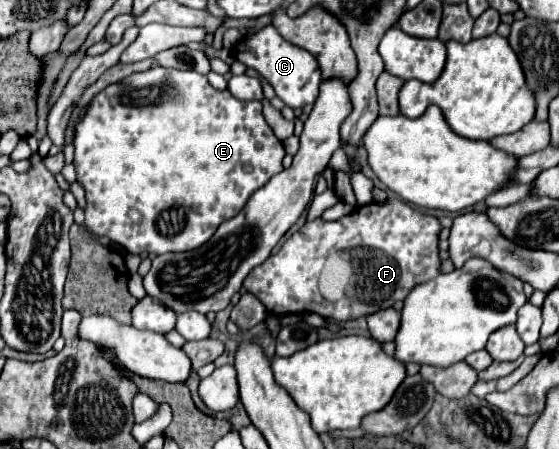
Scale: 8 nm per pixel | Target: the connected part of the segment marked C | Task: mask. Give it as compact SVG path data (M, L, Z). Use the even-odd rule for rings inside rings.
M265 26L255 34L243 36L231 50L231 54L243 62L245 66L257 70L277 92L277 96L291 108L303 108L307 104L313 104L319 94L319 82L321 82L321 70L319 64L307 50L299 46L291 46L277 30L275 26Z

